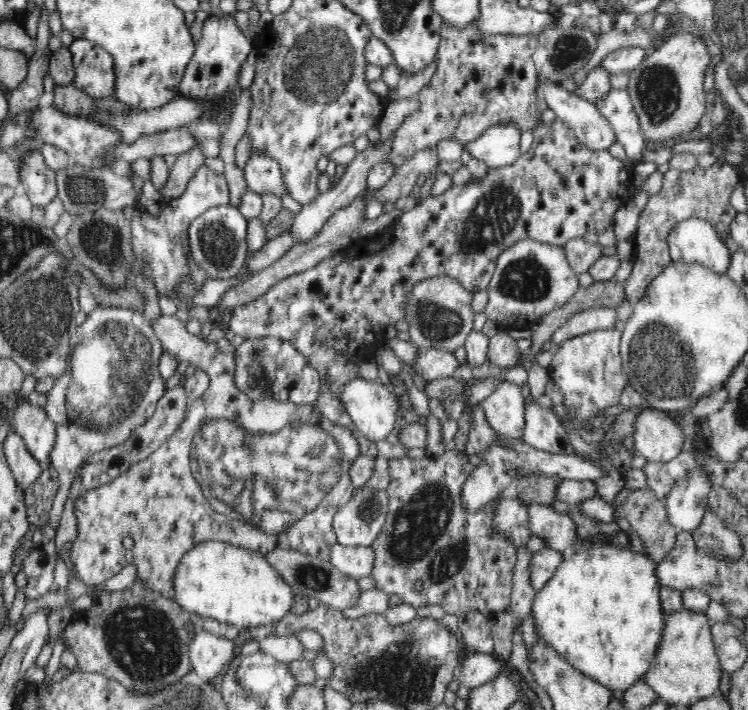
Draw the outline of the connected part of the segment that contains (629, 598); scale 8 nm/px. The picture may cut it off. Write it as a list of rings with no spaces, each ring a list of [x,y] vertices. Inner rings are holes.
[[[594,543],[589,549],[566,554],[554,576],[536,593],[531,612],[538,636],[560,657],[611,691],[625,691],[644,678],[654,664],[665,620],[660,590],[656,562],[650,556],[614,544]]]

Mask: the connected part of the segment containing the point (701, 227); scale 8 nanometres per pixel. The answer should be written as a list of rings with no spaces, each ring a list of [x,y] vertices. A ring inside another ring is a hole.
[[[690,218],[678,222],[668,235],[667,245],[673,262],[700,264],[718,274],[725,274],[730,266],[730,251],[707,220]]]

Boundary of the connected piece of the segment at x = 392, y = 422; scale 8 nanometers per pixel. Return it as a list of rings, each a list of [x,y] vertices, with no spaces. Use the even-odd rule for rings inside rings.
[[[355,379],[348,382],[340,394],[340,401],[344,403],[348,415],[352,419],[359,433],[365,440],[376,443],[377,441],[387,440],[390,432],[394,431],[398,424],[398,413],[403,409],[403,403],[388,386],[382,385],[379,381],[368,381],[364,379]]]

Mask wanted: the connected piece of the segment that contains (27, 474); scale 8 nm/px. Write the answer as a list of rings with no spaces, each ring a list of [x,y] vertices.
[[[14,430],[10,431],[2,446],[18,486],[24,490],[32,486],[40,478],[44,466],[32,457],[23,439]]]

